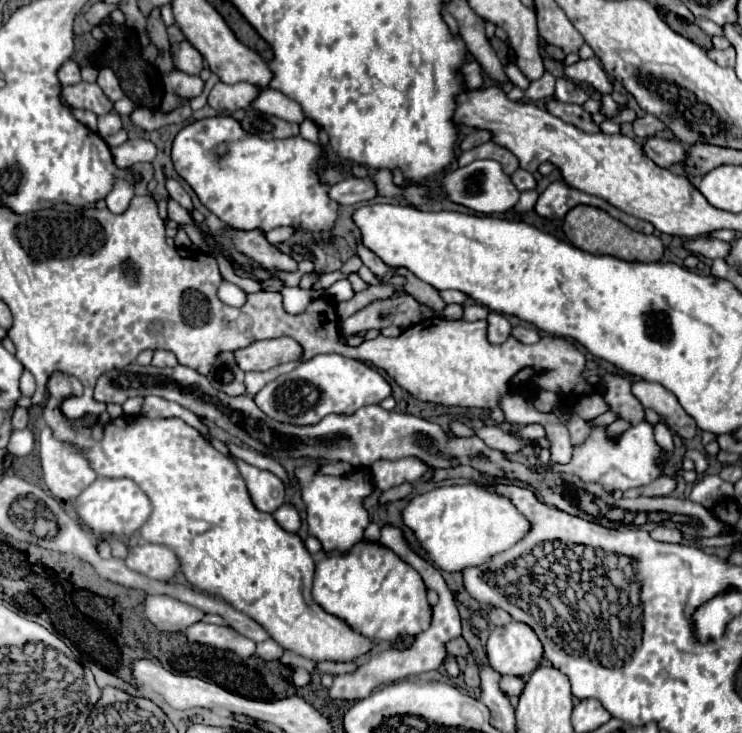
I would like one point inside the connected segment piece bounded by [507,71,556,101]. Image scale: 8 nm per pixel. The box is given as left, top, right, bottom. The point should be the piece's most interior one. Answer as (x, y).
(541, 89)

